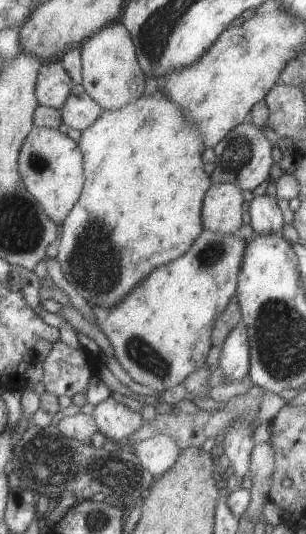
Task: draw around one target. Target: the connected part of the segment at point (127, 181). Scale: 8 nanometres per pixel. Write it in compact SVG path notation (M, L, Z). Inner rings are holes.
M160 91L152 95L142 94L138 99L127 103L115 110L102 110L90 127L81 131L78 147L83 155L83 170L85 182L78 203L64 218L60 225L58 254L55 257L61 264L65 278L73 285L82 299L92 305L115 308L115 305L154 268L180 257L188 251L194 240L203 230L201 222L201 207L206 191L211 186L211 177L204 169L203 153L207 148L203 142L201 129L188 117L181 113L181 109Z

